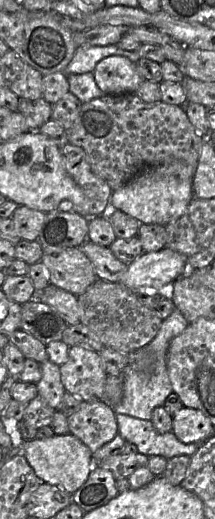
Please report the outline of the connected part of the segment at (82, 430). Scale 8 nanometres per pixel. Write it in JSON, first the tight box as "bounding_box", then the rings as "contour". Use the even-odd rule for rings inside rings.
{"bounding_box":[67,401,118,454],"contour":[[[102,401],[81,402],[81,408],[67,417],[71,435],[84,443],[92,454],[118,435],[114,409]]]}

